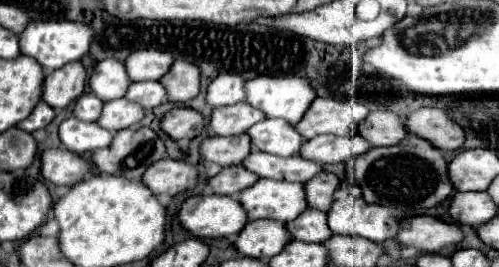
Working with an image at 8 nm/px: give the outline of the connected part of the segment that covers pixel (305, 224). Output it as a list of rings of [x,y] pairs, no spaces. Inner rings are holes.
[[[306,208],[296,220],[288,222],[286,228],[294,240],[304,240],[304,242],[326,242],[332,236],[326,212],[312,208]]]

